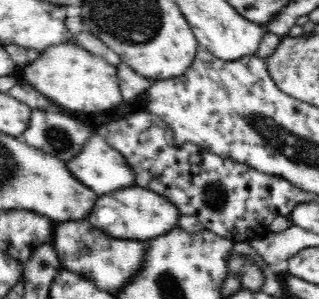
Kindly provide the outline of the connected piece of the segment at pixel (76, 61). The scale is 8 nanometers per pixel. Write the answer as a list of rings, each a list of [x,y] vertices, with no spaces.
[[[66,41],[53,44],[48,50],[43,50],[33,62],[34,64],[27,62],[19,68],[21,80],[26,80],[70,114],[82,112],[92,117],[124,102],[116,68],[76,43]]]

